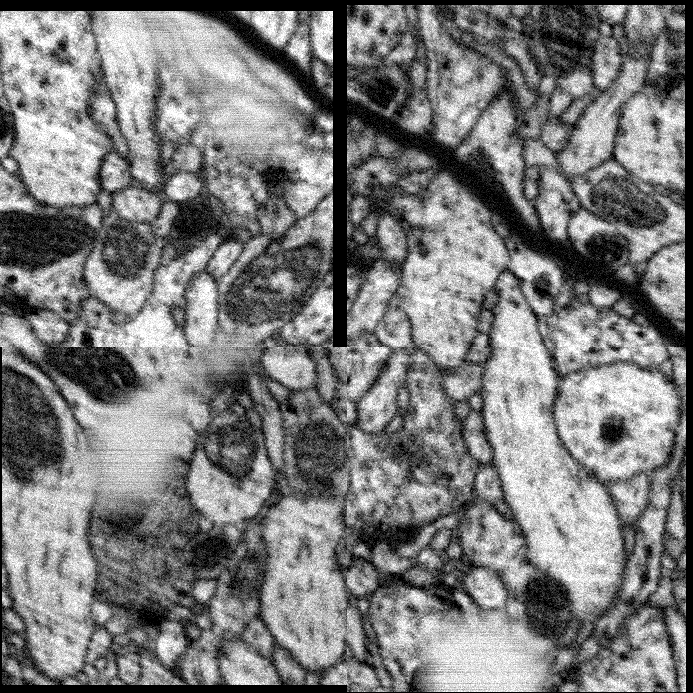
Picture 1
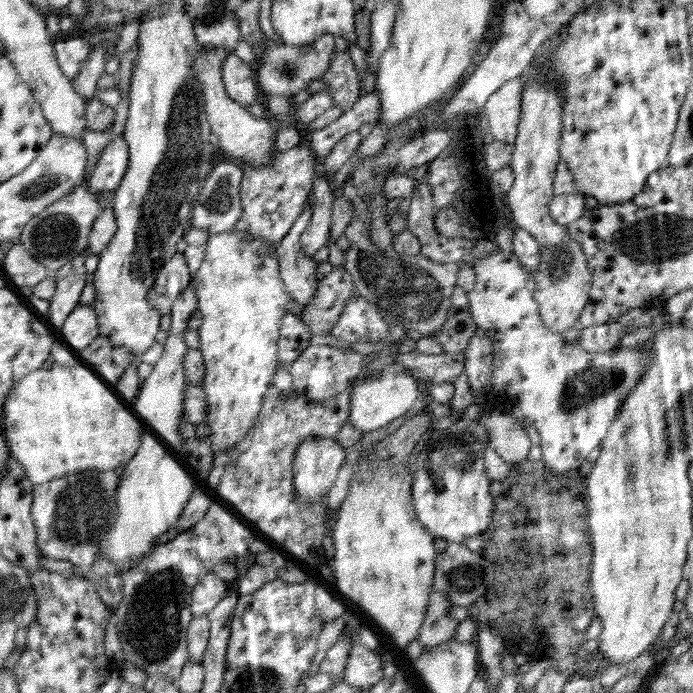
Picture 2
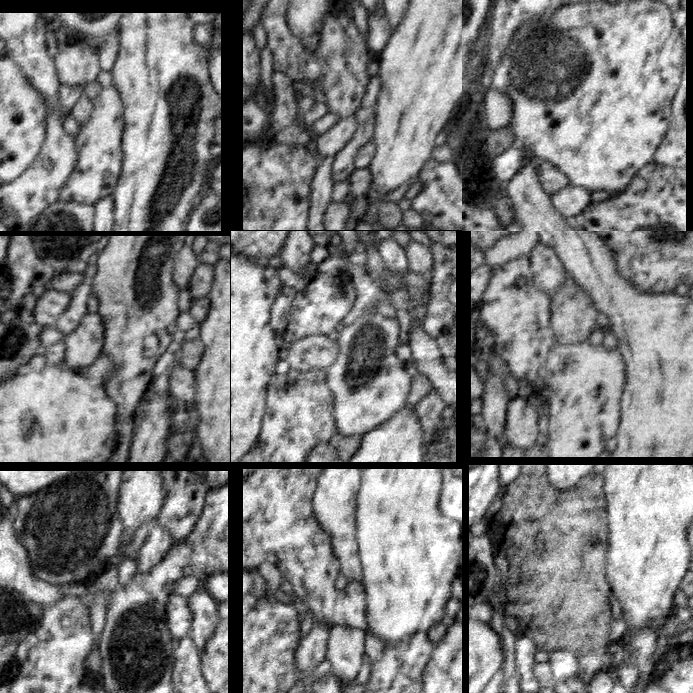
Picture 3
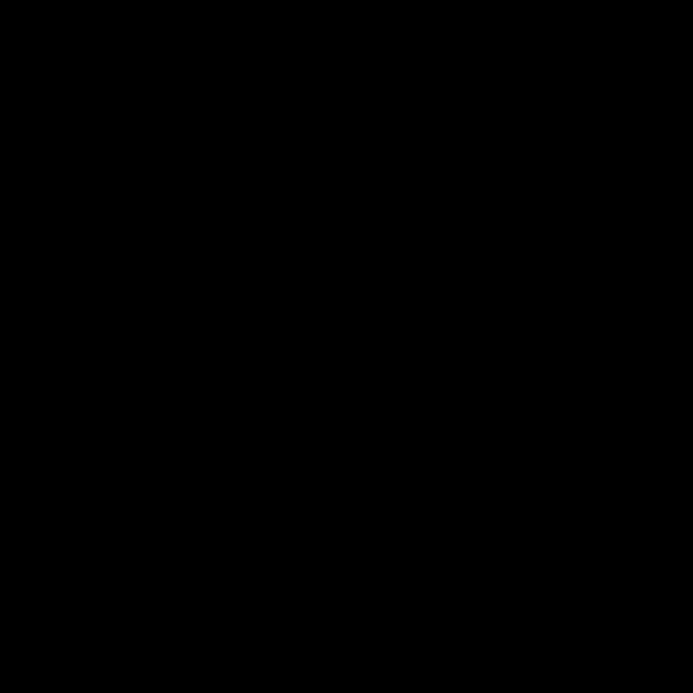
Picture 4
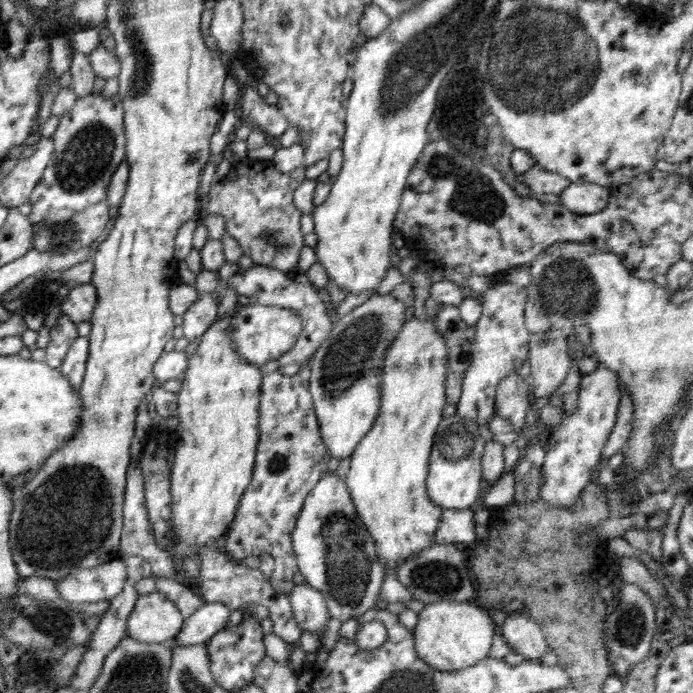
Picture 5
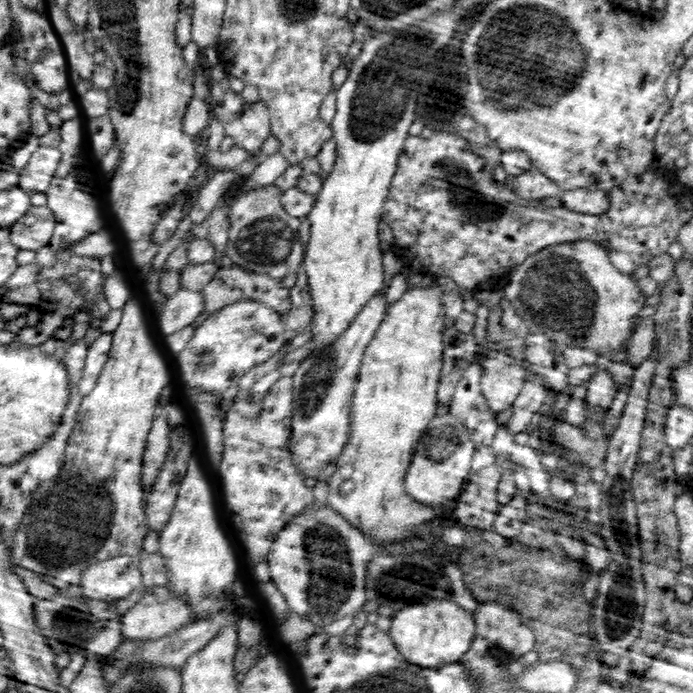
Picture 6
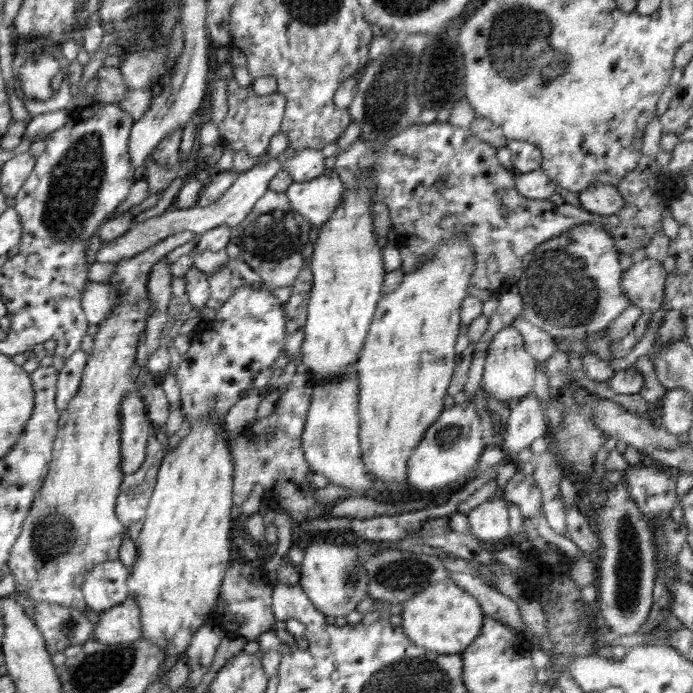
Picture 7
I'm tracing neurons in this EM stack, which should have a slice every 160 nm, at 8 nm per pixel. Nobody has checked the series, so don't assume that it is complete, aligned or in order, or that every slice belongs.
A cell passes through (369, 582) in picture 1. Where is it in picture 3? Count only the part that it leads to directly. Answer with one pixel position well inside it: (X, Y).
(312, 651)

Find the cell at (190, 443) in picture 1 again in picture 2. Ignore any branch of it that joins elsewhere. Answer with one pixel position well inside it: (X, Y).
(508, 436)

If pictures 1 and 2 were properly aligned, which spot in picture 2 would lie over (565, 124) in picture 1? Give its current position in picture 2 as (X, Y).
(99, 110)

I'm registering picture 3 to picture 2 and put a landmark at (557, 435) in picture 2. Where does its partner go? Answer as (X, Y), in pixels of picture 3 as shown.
(572, 424)

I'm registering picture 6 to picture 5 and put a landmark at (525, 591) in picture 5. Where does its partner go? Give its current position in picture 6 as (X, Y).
(514, 595)

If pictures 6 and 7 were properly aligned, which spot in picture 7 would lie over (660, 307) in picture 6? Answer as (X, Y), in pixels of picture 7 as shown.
(666, 305)

